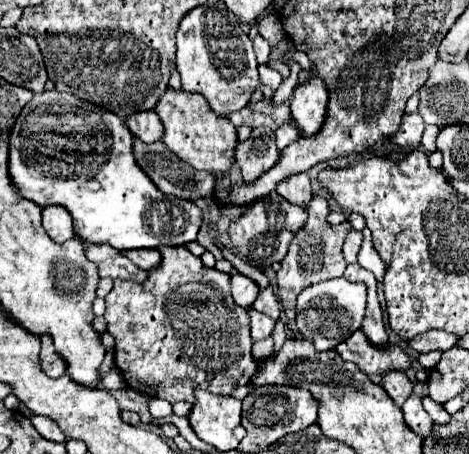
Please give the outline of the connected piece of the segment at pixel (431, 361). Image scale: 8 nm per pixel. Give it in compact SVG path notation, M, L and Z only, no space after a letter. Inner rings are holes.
M431 351L424 353L419 356L419 362L425 369L431 370L438 364L441 355L442 352L440 351Z

